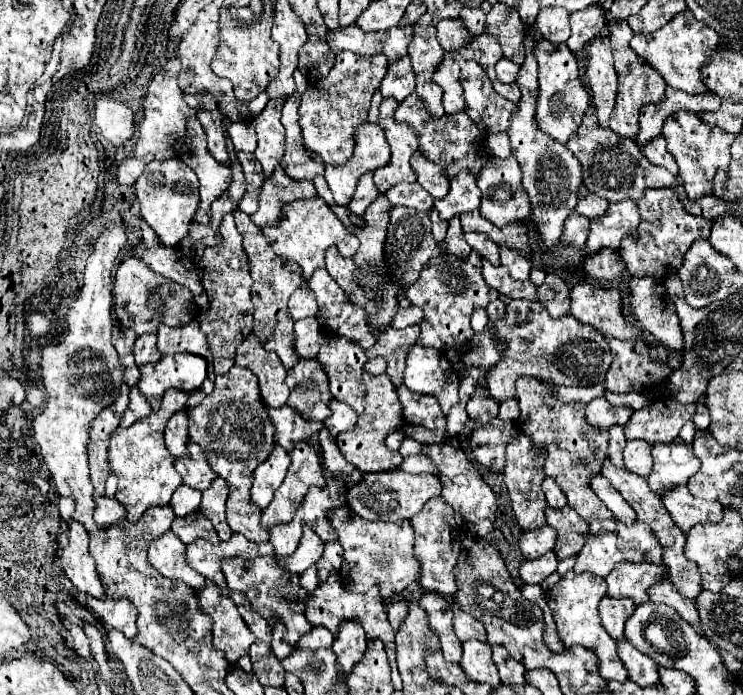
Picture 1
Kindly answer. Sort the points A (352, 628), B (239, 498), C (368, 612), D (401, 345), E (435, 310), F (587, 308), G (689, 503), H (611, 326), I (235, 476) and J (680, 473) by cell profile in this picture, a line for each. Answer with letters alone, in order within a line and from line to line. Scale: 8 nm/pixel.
A
B I
C
D
E
F H
G
J

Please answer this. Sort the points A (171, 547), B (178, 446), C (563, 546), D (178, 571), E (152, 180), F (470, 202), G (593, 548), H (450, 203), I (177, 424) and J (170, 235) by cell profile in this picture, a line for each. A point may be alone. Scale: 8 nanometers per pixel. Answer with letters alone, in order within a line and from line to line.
A D
B I
C
E J
F H
G

